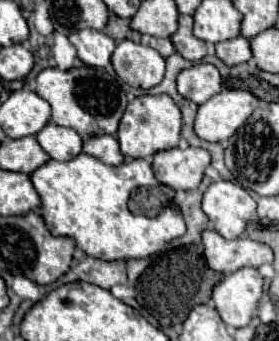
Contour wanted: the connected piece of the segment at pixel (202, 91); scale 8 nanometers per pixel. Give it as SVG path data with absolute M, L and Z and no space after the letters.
M195 64L179 74L177 92L195 104L203 104L221 92L221 74L213 64Z

